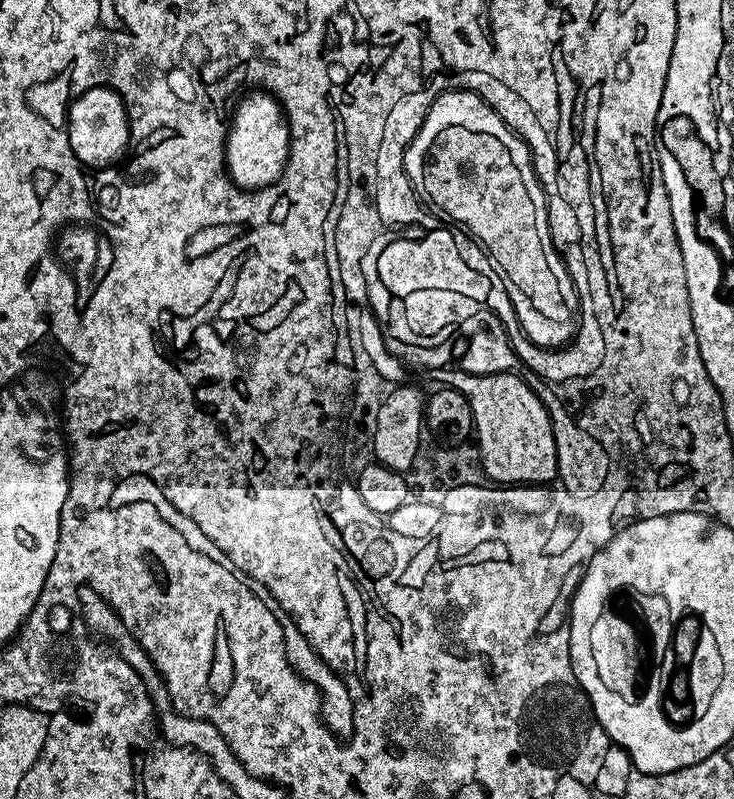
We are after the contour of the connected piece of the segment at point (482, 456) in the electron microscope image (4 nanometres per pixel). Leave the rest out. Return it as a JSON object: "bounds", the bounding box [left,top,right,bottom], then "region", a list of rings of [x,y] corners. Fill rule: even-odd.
{"bounds":[447,370,557,486],"region":[[[508,370],[482,376],[476,376],[470,372],[450,372],[447,376],[451,384],[465,389],[467,396],[471,399],[474,406],[473,425],[480,420],[488,420],[488,428],[474,428],[474,435],[478,443],[478,460],[479,463],[481,460],[482,470],[488,475],[489,481],[507,486],[509,484],[546,484],[557,479],[552,423],[544,420],[544,412],[540,412],[540,404],[532,400],[532,392],[528,392],[528,384],[524,378]]]}

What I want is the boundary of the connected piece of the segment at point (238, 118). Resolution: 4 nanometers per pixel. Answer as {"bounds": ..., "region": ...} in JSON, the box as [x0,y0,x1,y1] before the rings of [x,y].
{"bounds":[224,94,284,185],"region":[[[248,94],[239,102],[236,113],[233,116],[231,113],[224,138],[226,175],[232,183],[239,185],[262,185],[276,176],[284,159],[284,120],[280,120],[280,112],[276,111],[276,104],[272,104],[268,96]]]}

